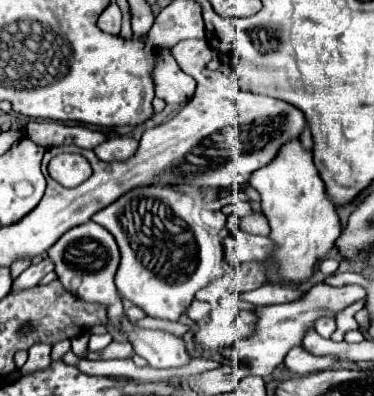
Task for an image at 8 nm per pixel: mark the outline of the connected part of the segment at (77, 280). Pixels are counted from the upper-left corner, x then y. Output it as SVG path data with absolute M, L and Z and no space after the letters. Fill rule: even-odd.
M85 222L81 226L71 228L69 232L65 232L55 242L55 246L49 250L49 258L53 260L57 278L61 280L65 290L71 292L73 296L81 298L83 302L103 304L107 308L109 334L113 336L115 342L125 342L127 336L119 324L123 318L123 300L115 286L115 274L119 268L121 252L119 252L119 246L117 246L113 234L109 230L105 230L103 226L97 226L97 222Z

